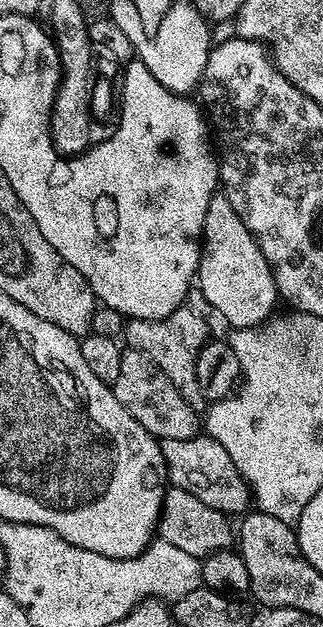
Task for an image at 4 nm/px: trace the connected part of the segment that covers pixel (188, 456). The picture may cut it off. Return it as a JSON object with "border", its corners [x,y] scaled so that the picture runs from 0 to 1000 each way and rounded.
{"border":[[[616,694],[579,703],[520,700],[498,705],[498,711],[514,758],[536,778],[582,783],[607,789],[619,802],[644,802],[644,809],[669,809],[669,815],[703,821],[749,821],[765,817],[780,799],[774,775],[743,758],[743,751],[731,751],[731,738],[718,738],[706,719],[693,719],[693,713],[669,707],[669,700]]]}

